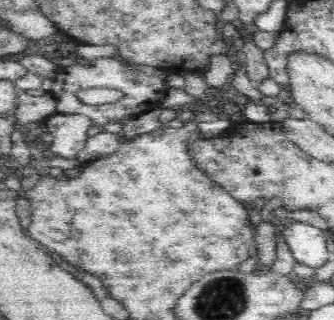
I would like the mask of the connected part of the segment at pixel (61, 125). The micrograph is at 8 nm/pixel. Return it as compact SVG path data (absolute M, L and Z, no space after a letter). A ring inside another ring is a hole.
M55 114L34 124L37 135L49 133L54 140L49 149L55 156L75 158L87 141L87 131L93 127L93 121L81 114Z

